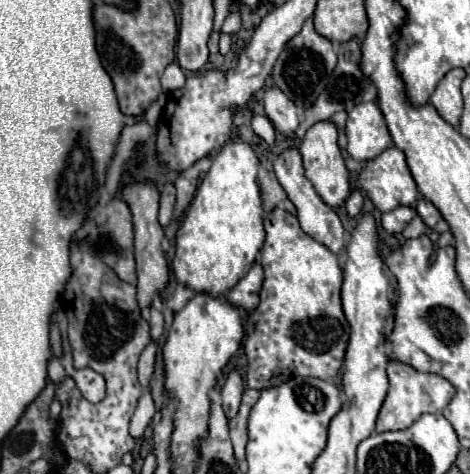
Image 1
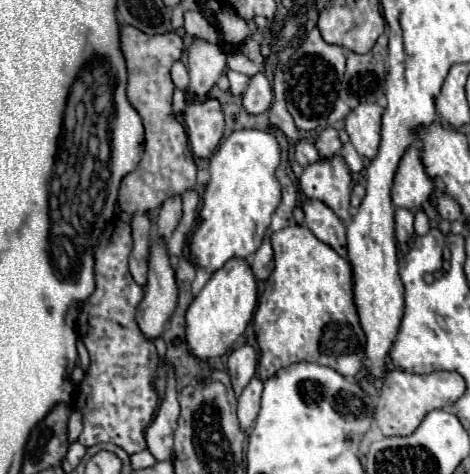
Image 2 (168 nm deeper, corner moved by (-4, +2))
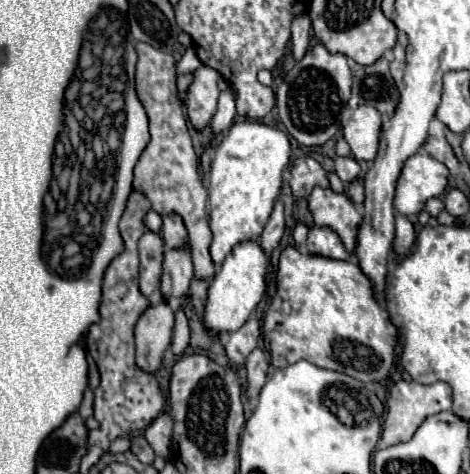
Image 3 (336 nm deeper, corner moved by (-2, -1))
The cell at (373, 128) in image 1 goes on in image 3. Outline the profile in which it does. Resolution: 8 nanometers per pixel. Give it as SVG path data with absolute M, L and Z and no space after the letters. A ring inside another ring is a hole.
M358 105L350 121L344 125L344 139L356 161L372 161L376 157L380 125L382 117L372 105Z

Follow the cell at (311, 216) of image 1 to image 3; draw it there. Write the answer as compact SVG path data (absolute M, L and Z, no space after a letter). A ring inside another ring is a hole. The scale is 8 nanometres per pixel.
M310 227L308 231L308 251L324 257L334 259L350 259L352 255L346 251L342 239L338 233L334 233L330 227Z

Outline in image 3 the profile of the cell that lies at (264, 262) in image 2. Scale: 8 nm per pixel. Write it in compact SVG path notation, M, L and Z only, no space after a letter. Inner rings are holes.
M278 201L274 205L274 211L272 211L272 215L270 215L270 219L264 227L264 233L260 237L260 247L268 257L278 247L278 243L282 239L282 233L284 233L284 205Z

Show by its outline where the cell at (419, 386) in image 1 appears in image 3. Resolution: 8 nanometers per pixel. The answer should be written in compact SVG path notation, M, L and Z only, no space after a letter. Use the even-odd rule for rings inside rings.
M400 379L400 381L392 383L392 387L390 387L386 407L388 407L388 413L386 413L386 419L384 419L384 425L382 425L382 441L386 445L396 445L396 443L402 443L402 441L410 441L412 435L416 433L416 429L420 427L420 423L426 417L436 415L440 411L448 411L452 407L452 389L444 381L422 385L422 383L416 383L416 381Z

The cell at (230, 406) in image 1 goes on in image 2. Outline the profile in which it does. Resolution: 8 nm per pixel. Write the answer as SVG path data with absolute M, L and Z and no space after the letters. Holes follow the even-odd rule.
M242 344L234 348L228 356L228 374L232 378L232 386L236 394L244 390L244 386L250 382L250 378L256 374L256 350L250 344Z

